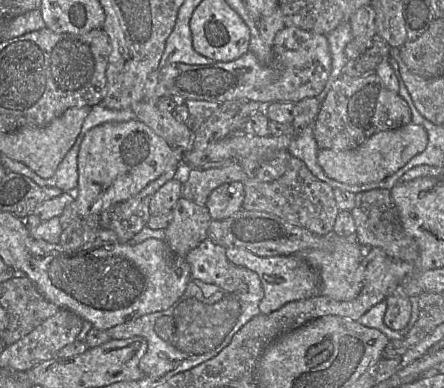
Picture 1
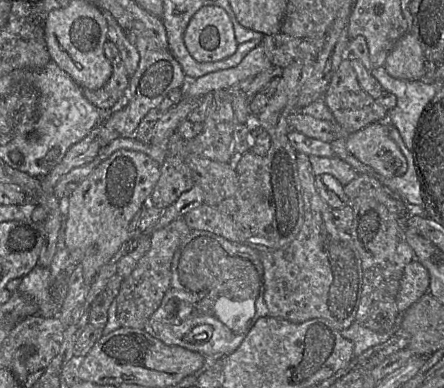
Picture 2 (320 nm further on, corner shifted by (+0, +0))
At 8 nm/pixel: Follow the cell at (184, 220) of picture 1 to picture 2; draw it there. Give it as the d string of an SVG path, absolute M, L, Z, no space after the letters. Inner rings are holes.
M180 217L152 233L150 249L138 261L131 274L123 278L115 298L121 326L143 329L149 317L158 309L170 286L174 254L190 231L184 218Z

